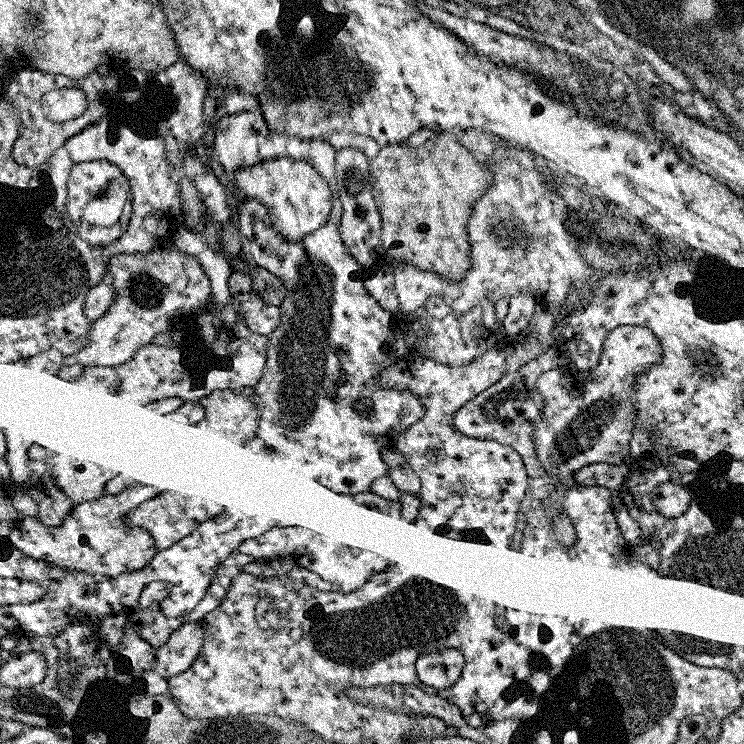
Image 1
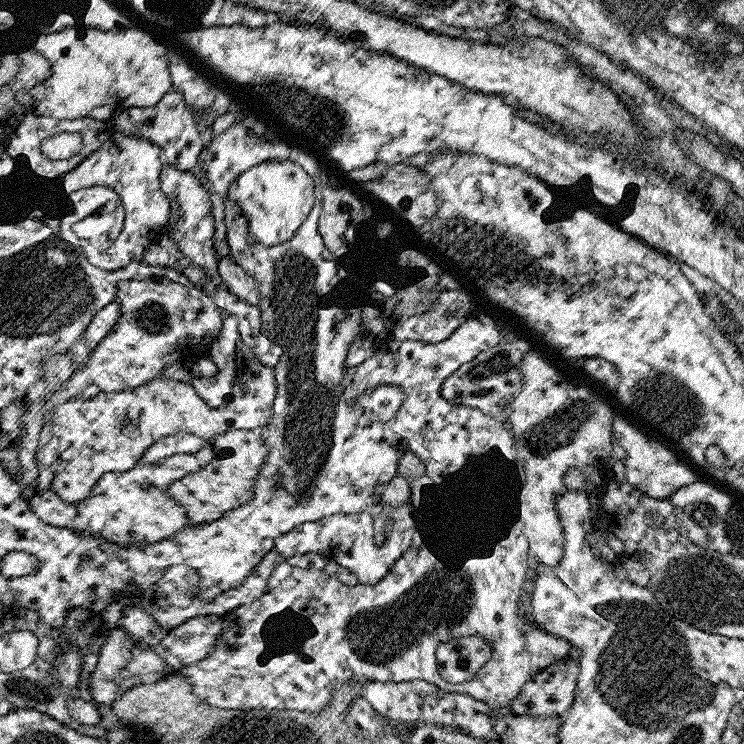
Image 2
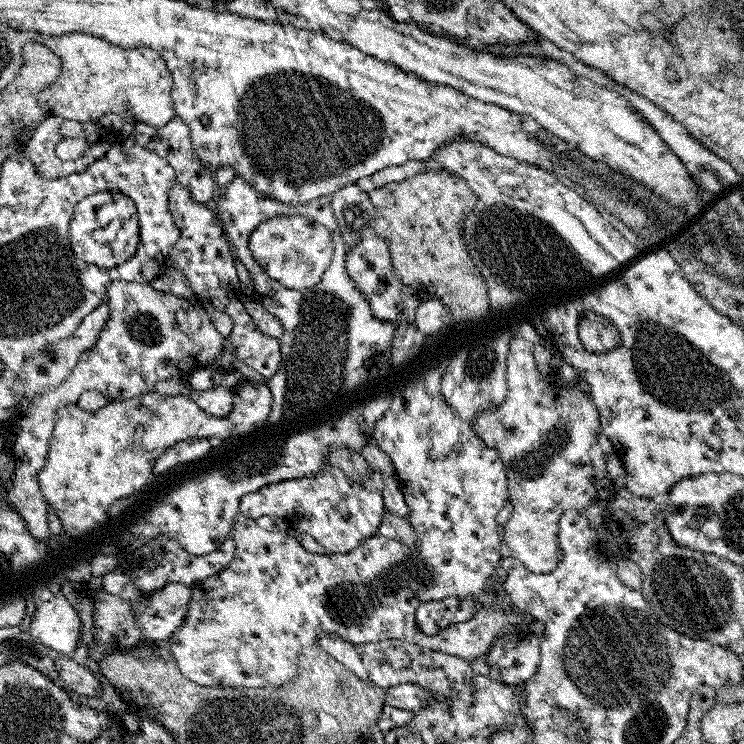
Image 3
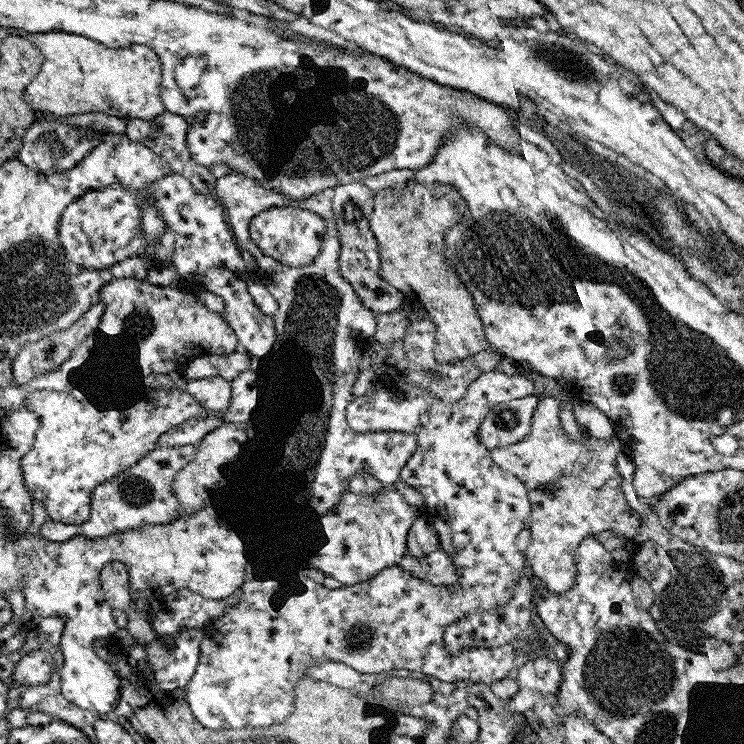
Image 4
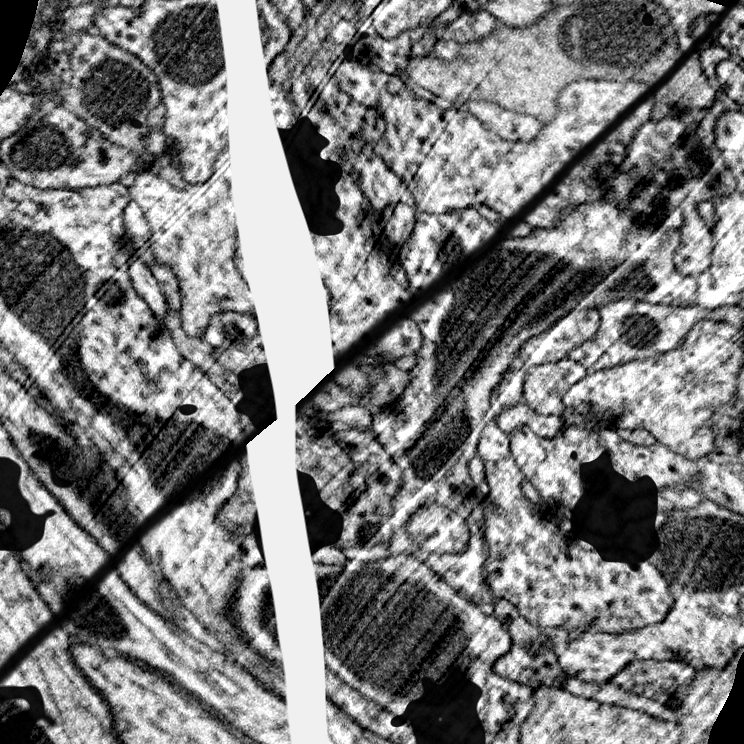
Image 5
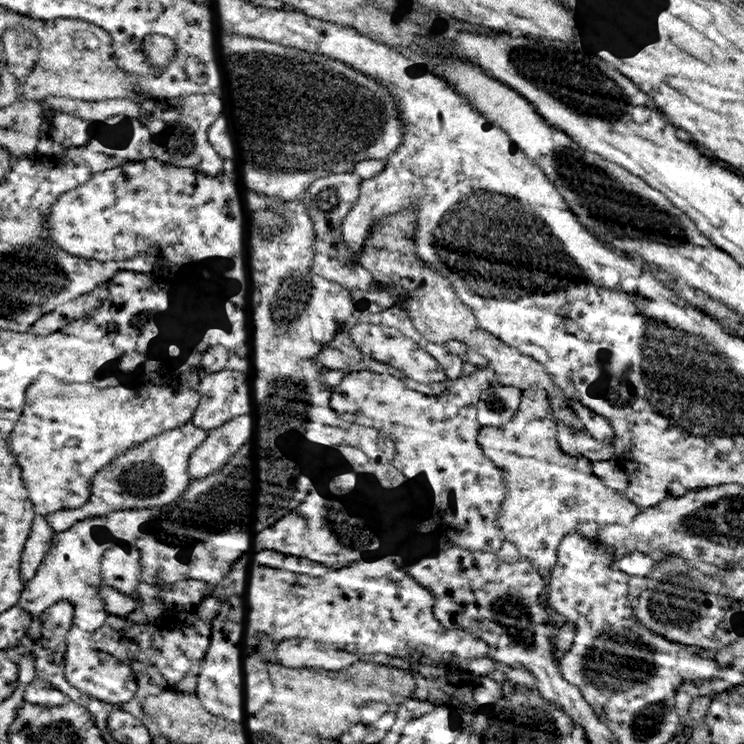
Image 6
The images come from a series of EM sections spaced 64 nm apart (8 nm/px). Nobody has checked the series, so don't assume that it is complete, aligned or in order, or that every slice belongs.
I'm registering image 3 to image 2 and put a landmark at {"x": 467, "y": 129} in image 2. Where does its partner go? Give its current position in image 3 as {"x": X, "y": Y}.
{"x": 485, "y": 135}

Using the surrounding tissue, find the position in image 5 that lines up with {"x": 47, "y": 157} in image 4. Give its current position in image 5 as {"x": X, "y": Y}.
{"x": 671, "y": 671}

